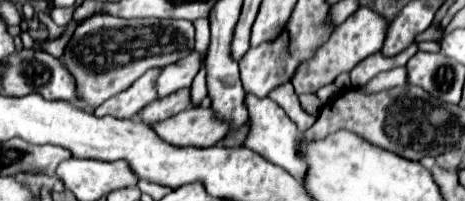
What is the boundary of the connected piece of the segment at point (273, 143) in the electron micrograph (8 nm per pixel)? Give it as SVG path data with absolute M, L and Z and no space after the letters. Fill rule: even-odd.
M245 94L245 106L247 106L247 112L249 112L249 132L247 132L243 144L247 148L251 148L253 152L261 154L263 158L267 158L269 162L285 168L291 176L303 178L303 172L307 170L307 164L297 154L297 146L301 144L303 134L297 130L297 126L291 122L291 118L271 98L261 98L259 100L253 94Z

